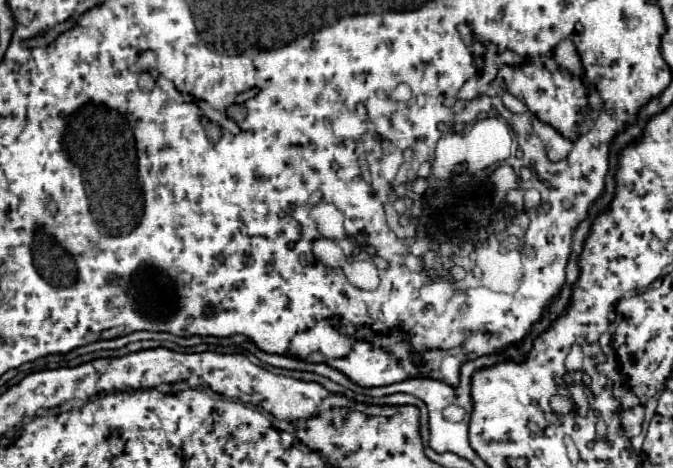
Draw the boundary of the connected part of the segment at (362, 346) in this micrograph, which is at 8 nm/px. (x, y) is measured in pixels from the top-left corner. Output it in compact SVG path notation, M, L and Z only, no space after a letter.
M358 341L346 357L328 359L320 353L312 353L306 357L306 361L328 363L344 375L348 375L350 381L354 381L360 387L382 387L406 379L406 373L402 371L402 365L396 361L394 355L384 353L380 349L376 353L374 351L376 351L374 345L366 341Z

